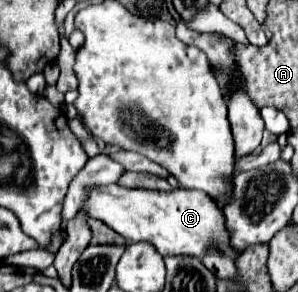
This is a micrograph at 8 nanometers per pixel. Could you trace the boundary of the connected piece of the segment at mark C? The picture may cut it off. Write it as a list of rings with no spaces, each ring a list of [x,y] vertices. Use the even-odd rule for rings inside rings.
[[[107,185],[93,189],[87,203],[83,205],[91,217],[101,219],[113,231],[123,235],[127,243],[149,241],[157,247],[163,257],[197,257],[201,259],[209,249],[219,251],[233,261],[241,255],[231,245],[231,235],[225,227],[225,215],[219,203],[195,189],[173,189],[173,191],[151,191],[151,189],[125,189],[119,185]]]

